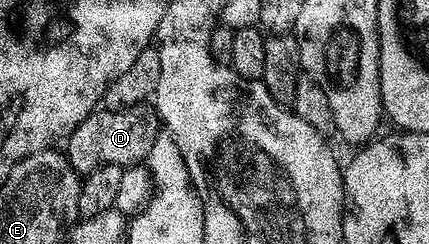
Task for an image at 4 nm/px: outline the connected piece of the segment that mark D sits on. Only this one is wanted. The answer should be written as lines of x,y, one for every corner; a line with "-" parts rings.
140,103
131,109
106,111
98,109
88,115
75,130
67,136
69,164
78,172
85,173
102,164
110,163
120,167
136,167
144,164
159,141
159,120
152,106

